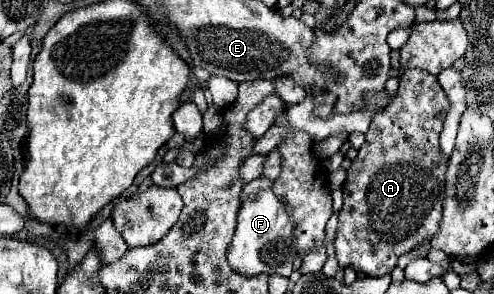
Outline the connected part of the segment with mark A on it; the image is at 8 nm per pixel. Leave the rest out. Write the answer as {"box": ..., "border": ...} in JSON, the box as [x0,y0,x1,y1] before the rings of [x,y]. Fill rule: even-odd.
{"box":[335,68,449,276],"border":[[[415,68],[403,72],[397,96],[383,112],[373,116],[367,140],[357,152],[357,158],[353,160],[353,166],[349,168],[347,180],[343,184],[345,200],[339,212],[339,228],[335,238],[335,256],[343,270],[353,268],[355,272],[363,272],[367,276],[383,276],[397,266],[397,258],[401,254],[435,236],[445,196],[447,160],[439,150],[439,132],[443,128],[447,110],[449,100],[437,78],[425,70]]]}

